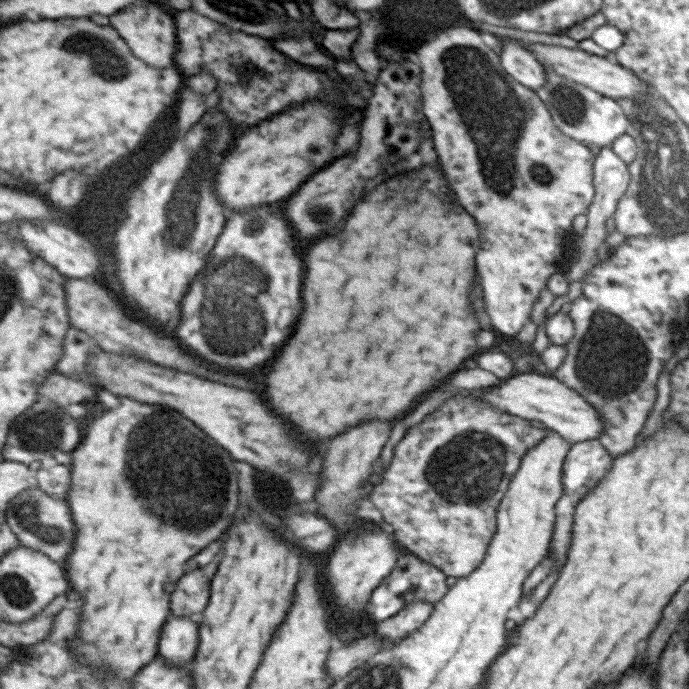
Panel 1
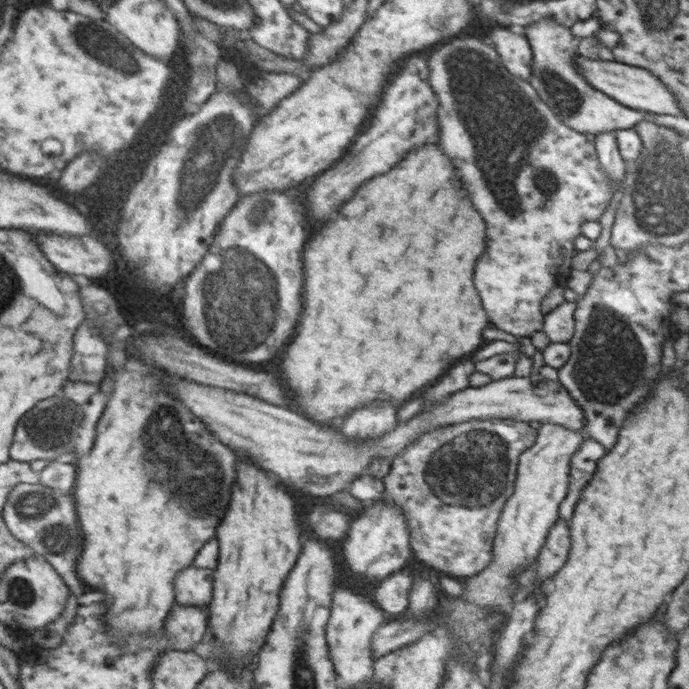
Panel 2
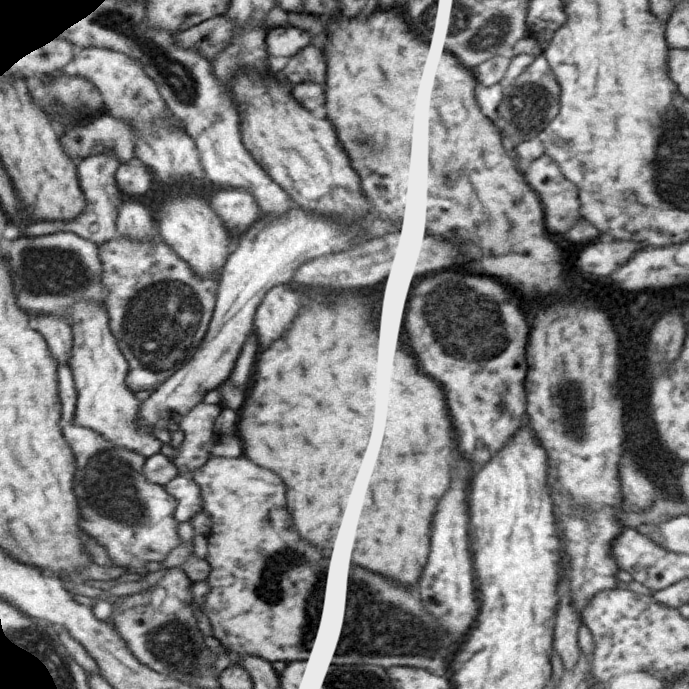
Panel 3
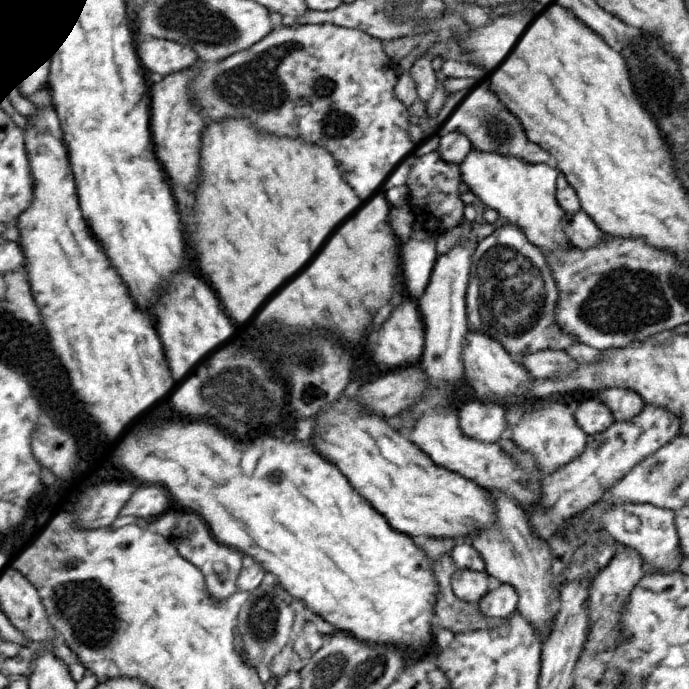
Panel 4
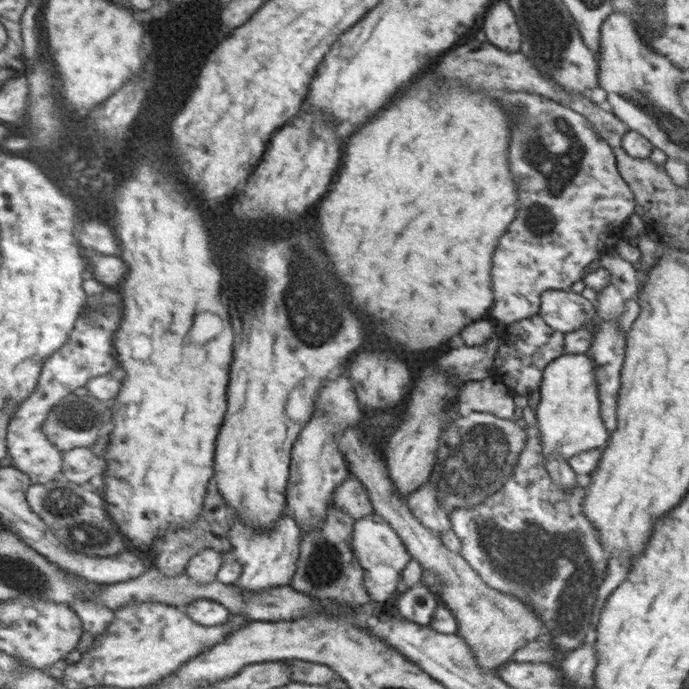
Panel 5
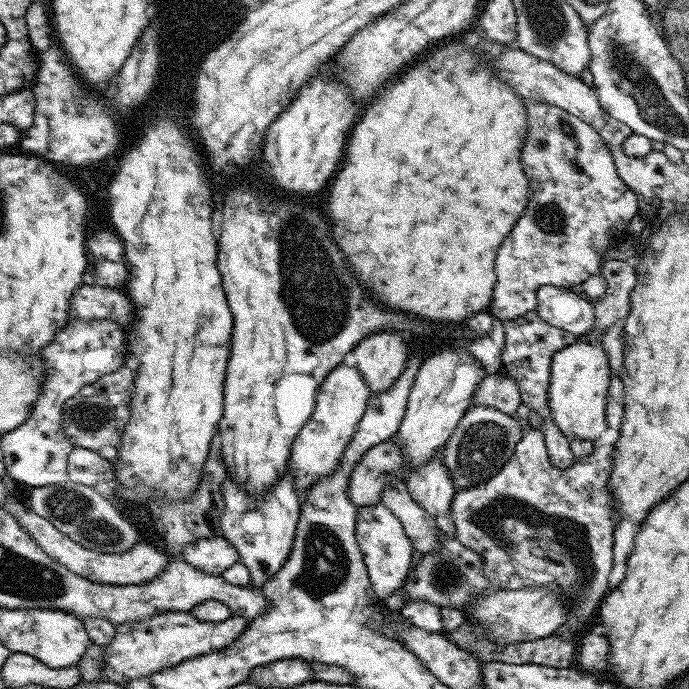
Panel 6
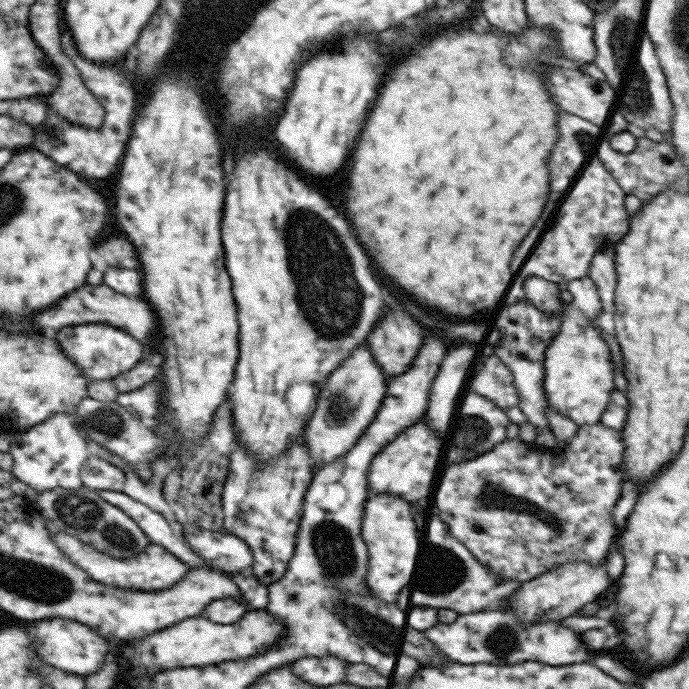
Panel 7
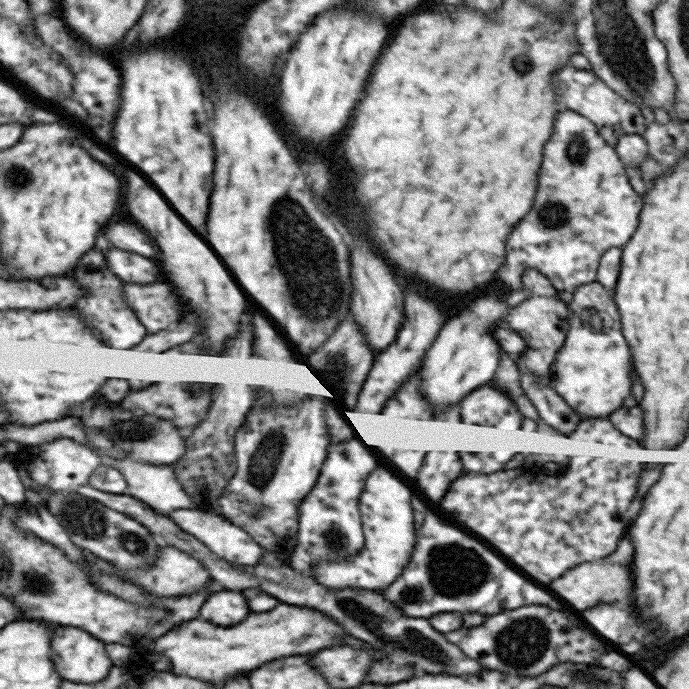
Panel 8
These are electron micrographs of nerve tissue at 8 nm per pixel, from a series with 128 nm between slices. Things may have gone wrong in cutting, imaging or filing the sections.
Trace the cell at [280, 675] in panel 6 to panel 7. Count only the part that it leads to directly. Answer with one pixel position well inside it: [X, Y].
[323, 672]

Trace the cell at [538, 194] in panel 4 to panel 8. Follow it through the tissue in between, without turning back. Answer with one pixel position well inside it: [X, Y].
[592, 372]

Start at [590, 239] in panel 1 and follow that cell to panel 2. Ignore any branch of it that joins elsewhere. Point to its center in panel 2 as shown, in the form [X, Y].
[606, 144]

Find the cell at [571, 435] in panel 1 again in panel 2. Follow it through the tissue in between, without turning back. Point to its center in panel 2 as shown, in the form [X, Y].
[322, 461]

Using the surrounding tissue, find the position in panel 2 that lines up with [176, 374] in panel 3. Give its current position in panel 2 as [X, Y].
[490, 420]

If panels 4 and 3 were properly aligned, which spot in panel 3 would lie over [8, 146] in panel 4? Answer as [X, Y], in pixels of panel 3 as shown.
[609, 660]

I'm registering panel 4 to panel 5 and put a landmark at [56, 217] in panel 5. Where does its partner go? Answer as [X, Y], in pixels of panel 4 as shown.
[79, 519]

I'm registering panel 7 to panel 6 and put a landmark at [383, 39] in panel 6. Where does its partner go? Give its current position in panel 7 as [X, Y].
[391, 42]

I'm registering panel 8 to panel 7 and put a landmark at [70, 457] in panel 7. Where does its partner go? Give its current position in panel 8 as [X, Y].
[71, 461]

